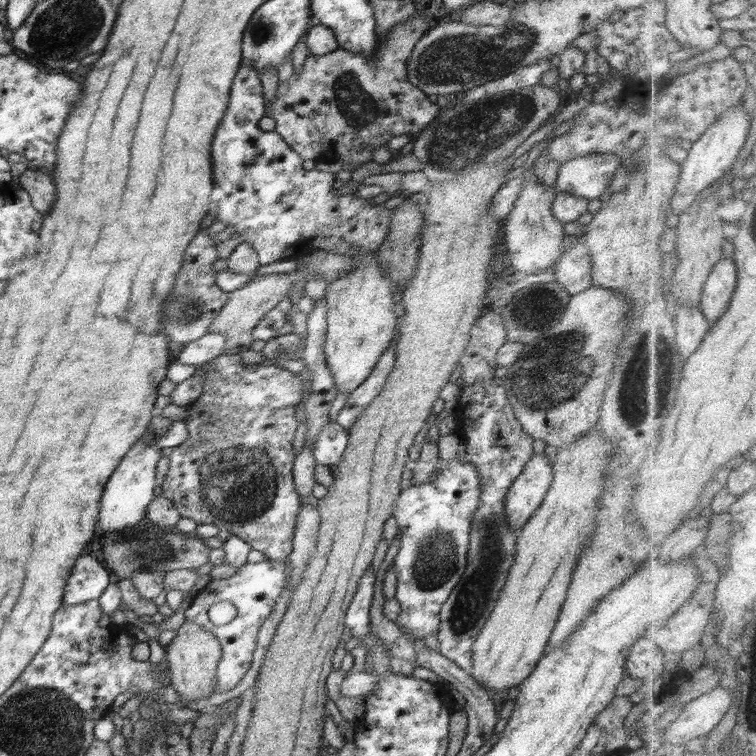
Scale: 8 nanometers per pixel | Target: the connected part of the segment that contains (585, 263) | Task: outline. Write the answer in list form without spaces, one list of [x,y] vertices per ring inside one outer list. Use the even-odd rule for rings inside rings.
[[[581,236],[572,248],[562,251],[556,263],[554,280],[571,295],[584,292],[593,286],[592,264],[589,248]]]

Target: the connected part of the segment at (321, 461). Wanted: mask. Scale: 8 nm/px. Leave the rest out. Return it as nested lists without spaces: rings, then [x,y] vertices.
[[[338,422],[328,423],[317,434],[313,445],[314,461],[316,465],[324,465],[333,468],[342,459],[347,447],[349,431]]]

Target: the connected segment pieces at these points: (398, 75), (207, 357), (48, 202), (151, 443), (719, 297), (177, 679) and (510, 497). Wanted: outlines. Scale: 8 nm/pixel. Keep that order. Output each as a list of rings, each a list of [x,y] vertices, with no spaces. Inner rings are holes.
[[[426,12],[414,13],[408,21],[396,25],[384,39],[378,39],[378,47],[372,56],[366,59],[364,55],[348,52],[342,48],[326,54],[314,56],[309,54],[302,68],[288,78],[288,82],[278,84],[275,99],[267,106],[265,116],[274,119],[275,131],[284,142],[297,152],[303,160],[314,160],[326,163],[345,162],[360,164],[373,160],[374,151],[387,144],[393,136],[401,134],[416,136],[430,122],[435,121],[442,111],[436,102],[430,101],[428,95],[409,82],[406,61],[411,56],[418,40],[425,35],[435,18],[430,18]]]
[[[208,332],[179,350],[177,360],[182,364],[203,365],[225,353],[226,345],[227,336],[224,333]]]
[[[26,169],[18,177],[20,186],[29,194],[32,206],[43,215],[51,208],[56,198],[56,187],[54,179],[49,172],[44,170]]]
[[[149,428],[140,437],[140,440],[128,449],[127,456],[122,458],[120,465],[104,486],[97,521],[97,530],[102,530],[103,536],[122,534],[125,528],[136,527],[136,524],[144,521],[144,518],[147,517],[147,508],[155,498],[156,466],[158,461],[163,458],[163,448],[155,443],[153,433],[153,429]]]
[[[734,257],[716,264],[704,291],[702,310],[712,320],[718,322],[728,312],[739,287],[739,267]]]
[[[186,620],[178,630],[167,636],[163,646],[171,684],[184,702],[210,697],[215,692],[216,669],[222,651],[220,641],[212,633]]]
[[[534,453],[532,460],[526,462],[524,470],[522,470],[517,480],[510,486],[508,493],[504,500],[506,522],[514,528],[514,530],[521,530],[522,526],[530,520],[532,513],[542,505],[548,490],[552,485],[553,480],[553,465],[550,464],[550,458],[546,453]]]

